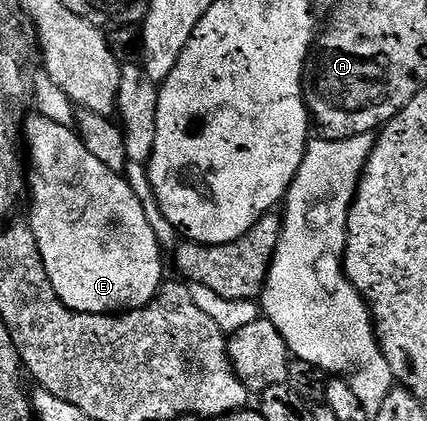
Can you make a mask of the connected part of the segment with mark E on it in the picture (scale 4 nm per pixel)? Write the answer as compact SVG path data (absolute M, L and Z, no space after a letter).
M32 114L23 120L23 144L29 147L29 168L33 173L27 176L27 196L29 192L29 212L27 217L29 228L35 234L35 242L39 254L43 258L43 266L47 270L47 278L55 290L59 299L68 306L72 312L86 312L92 316L103 316L106 314L117 314L122 310L132 310L147 306L160 290L165 276L165 264L161 261L161 244L157 241L157 232L153 229L153 224L149 221L149 216L145 213L145 208L141 205L141 200L137 197L137 192L124 179L122 173L107 170L103 162L98 162L96 158L83 146L80 136L73 128L59 126L59 122L51 122L51 118L40 114Z

